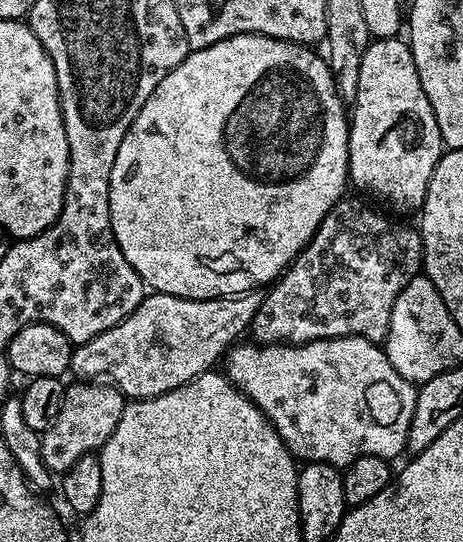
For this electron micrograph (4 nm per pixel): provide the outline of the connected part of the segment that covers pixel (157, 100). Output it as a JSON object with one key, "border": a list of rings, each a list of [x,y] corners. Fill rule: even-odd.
{"border":[[[243,33],[222,39],[205,49],[193,49],[150,91],[150,99],[142,103],[142,111],[130,123],[118,155],[114,155],[114,167],[110,171],[110,219],[114,239],[126,255],[126,263],[138,271],[149,290],[166,295],[178,295],[182,299],[214,299],[233,297],[251,289],[271,286],[280,274],[296,260],[296,257],[318,231],[322,219],[345,196],[349,188],[348,175],[348,127],[349,114],[346,102],[336,90],[327,60],[316,54],[315,48],[293,41],[274,39],[257,33]]]}

